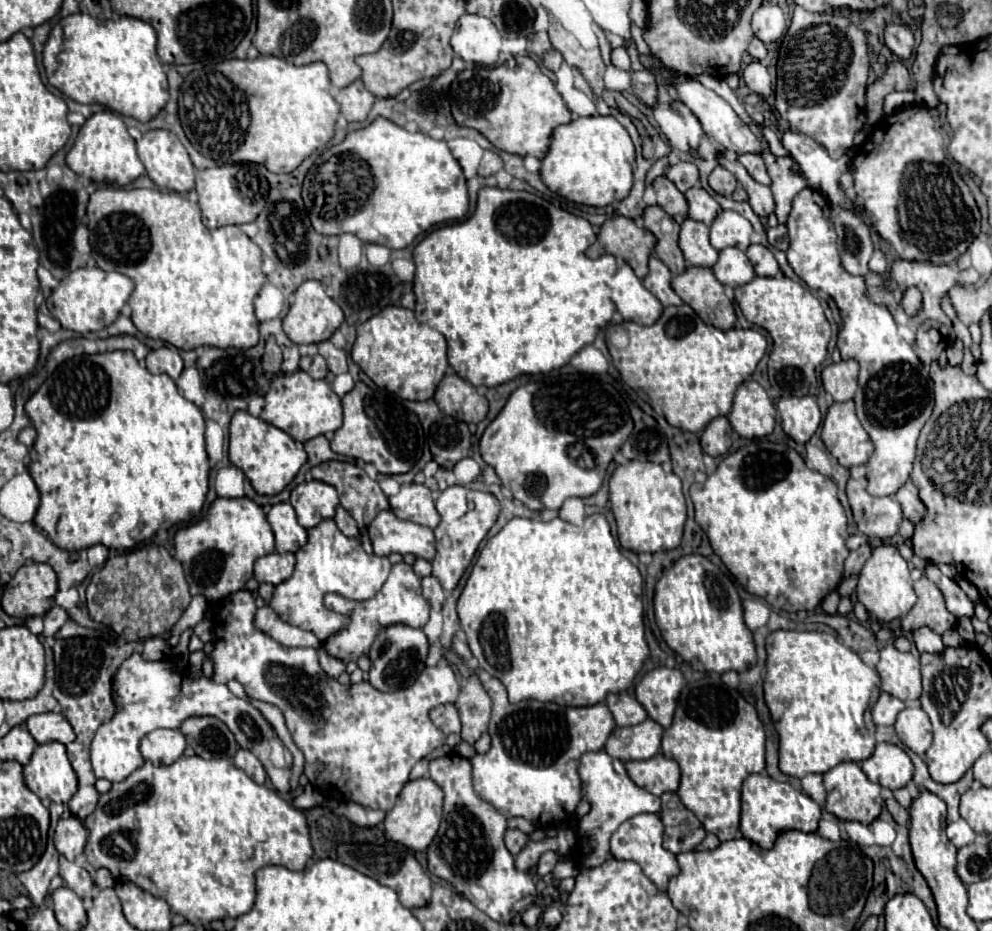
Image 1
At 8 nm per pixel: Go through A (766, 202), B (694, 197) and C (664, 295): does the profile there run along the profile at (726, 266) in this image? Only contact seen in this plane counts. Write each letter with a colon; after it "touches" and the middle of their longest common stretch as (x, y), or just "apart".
A: apart
B: apart
C: apart

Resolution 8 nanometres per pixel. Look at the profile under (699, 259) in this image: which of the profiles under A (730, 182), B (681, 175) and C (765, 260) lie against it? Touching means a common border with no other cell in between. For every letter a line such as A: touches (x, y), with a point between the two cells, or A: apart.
A: apart
B: apart
C: apart

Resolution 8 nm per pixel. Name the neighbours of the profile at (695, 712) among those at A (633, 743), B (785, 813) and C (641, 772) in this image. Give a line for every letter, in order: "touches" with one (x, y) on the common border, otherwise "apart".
A: touches (661, 740)
B: touches (740, 795)
C: touches (678, 767)

